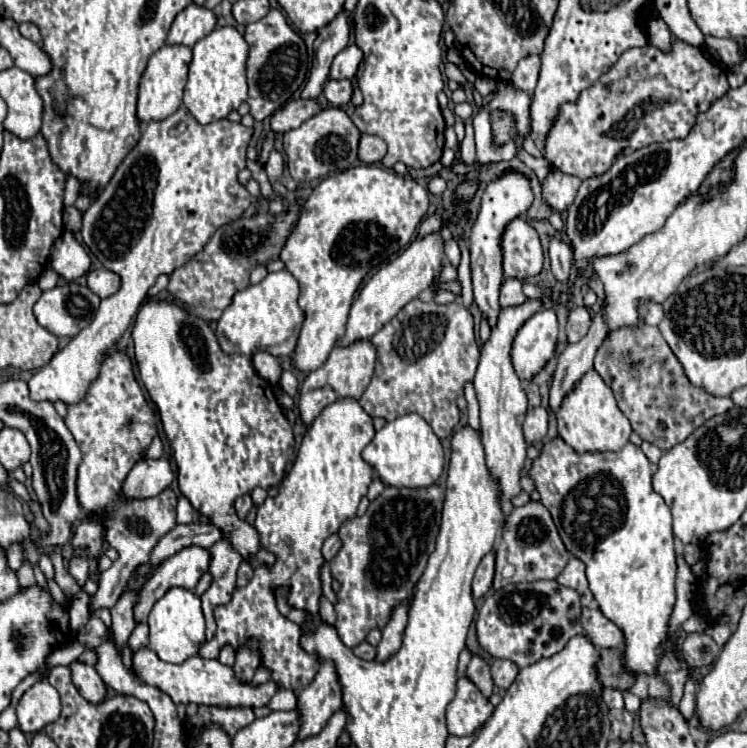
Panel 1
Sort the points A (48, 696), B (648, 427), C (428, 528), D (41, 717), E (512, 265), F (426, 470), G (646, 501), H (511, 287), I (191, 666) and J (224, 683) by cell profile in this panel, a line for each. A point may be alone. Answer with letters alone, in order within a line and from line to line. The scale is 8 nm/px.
A D
B
C
E
F
G
H
I J

